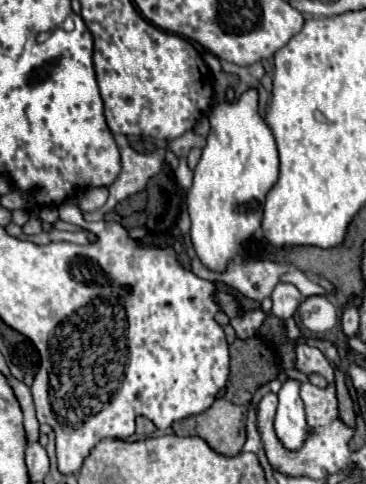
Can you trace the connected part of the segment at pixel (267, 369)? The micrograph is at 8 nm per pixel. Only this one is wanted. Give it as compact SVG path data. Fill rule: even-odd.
M254 335L250 339L236 339L234 345L230 345L230 377L226 383L226 393L222 399L216 399L210 409L206 409L200 415L192 415L188 419L176 421L172 425L174 433L184 435L198 435L202 437L216 453L222 455L238 455L242 451L242 445L246 441L246 413L250 409L252 395L268 381L276 379L280 373L280 359L278 353L272 351L272 347L262 341L262 337Z

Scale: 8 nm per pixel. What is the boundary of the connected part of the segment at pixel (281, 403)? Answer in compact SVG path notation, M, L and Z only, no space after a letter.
M288 379L278 393L278 409L274 417L274 431L278 441L288 451L298 451L308 439L308 423L304 419L304 405L300 399L300 383Z

